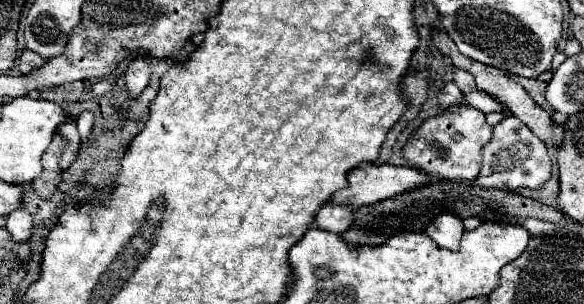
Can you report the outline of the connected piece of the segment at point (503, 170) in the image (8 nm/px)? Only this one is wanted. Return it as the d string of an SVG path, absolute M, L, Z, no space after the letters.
M506 115L498 125L492 127L492 139L482 147L482 171L476 179L476 185L484 189L504 189L504 191L518 191L518 189L540 189L552 177L552 159L548 147L536 139L536 135L520 123L520 119Z

